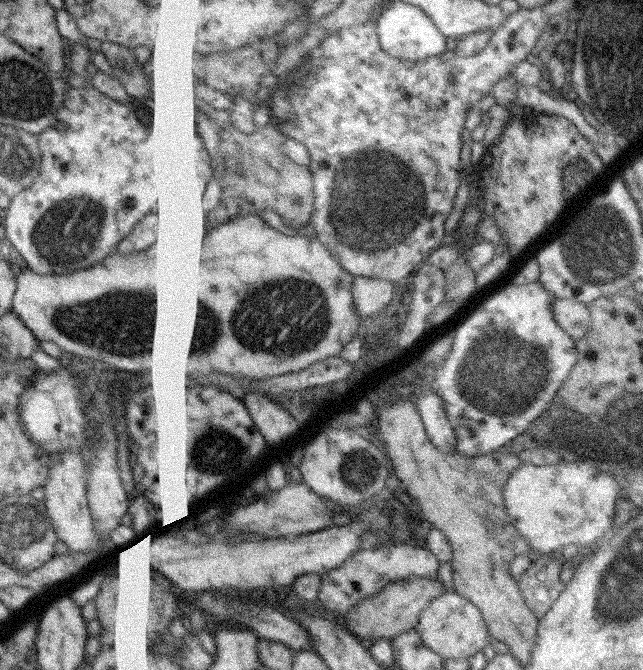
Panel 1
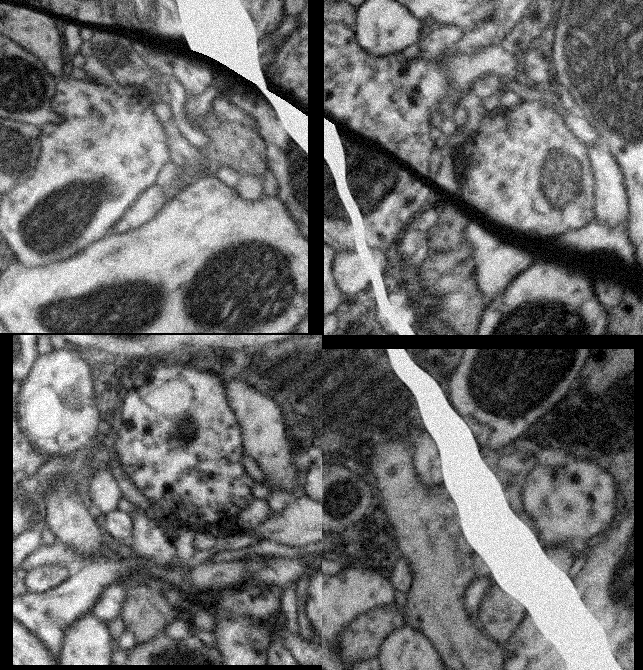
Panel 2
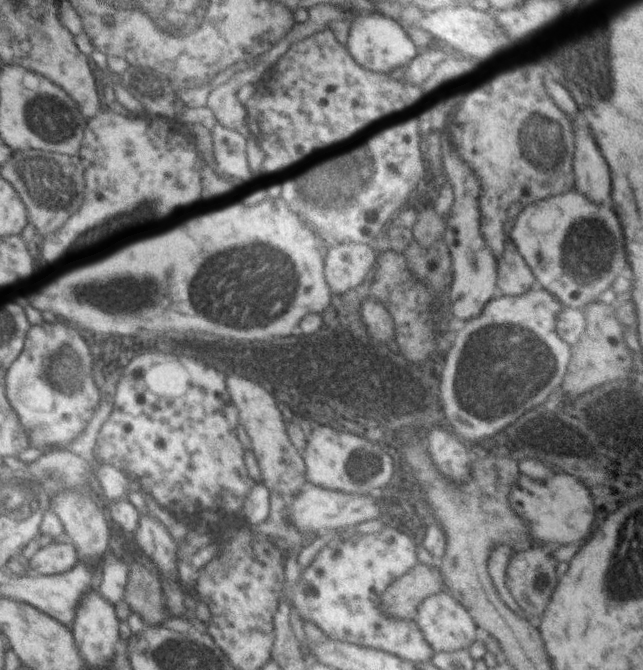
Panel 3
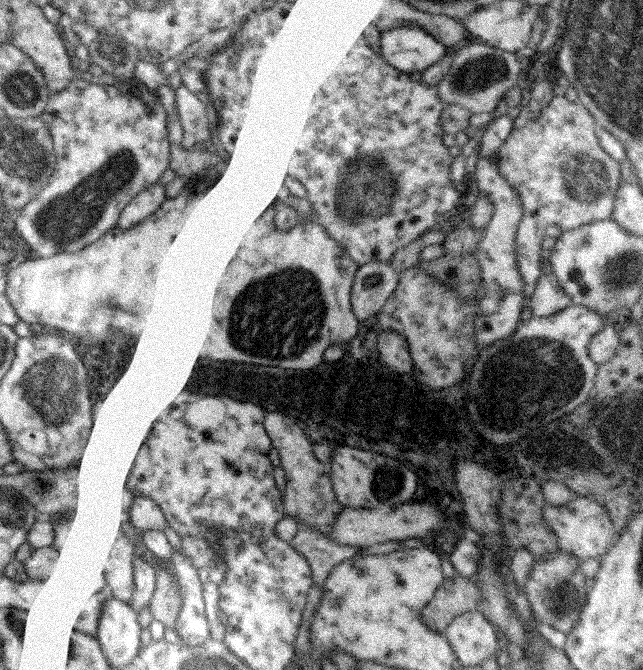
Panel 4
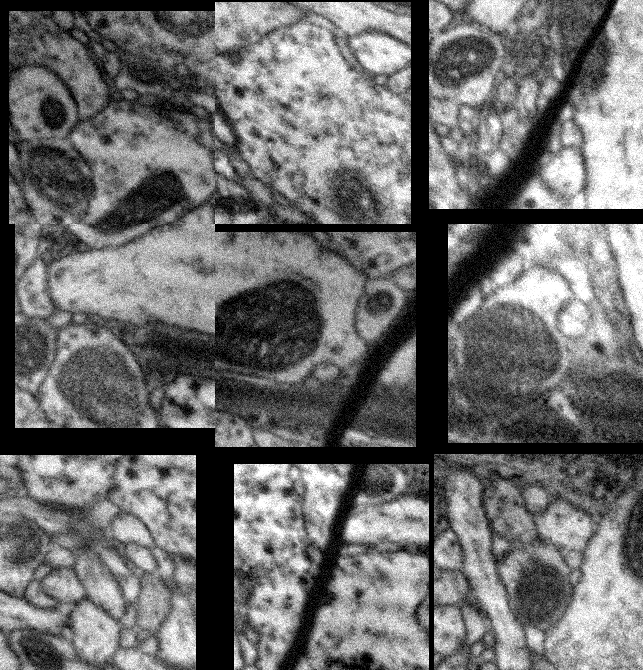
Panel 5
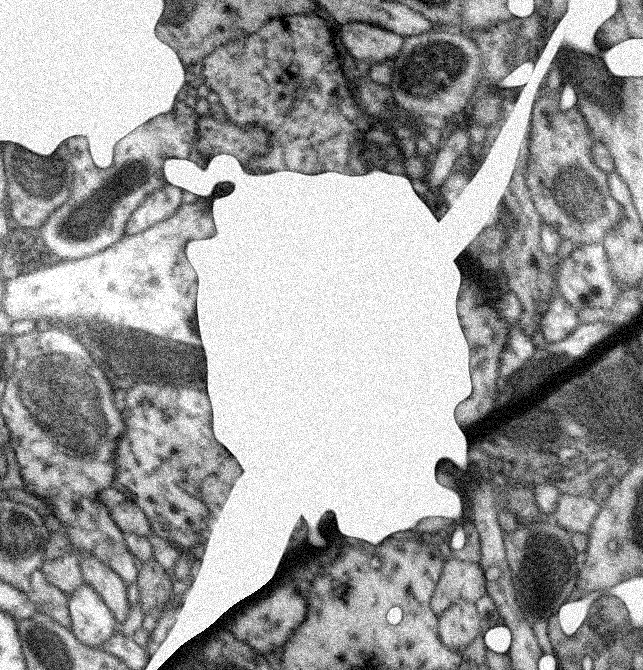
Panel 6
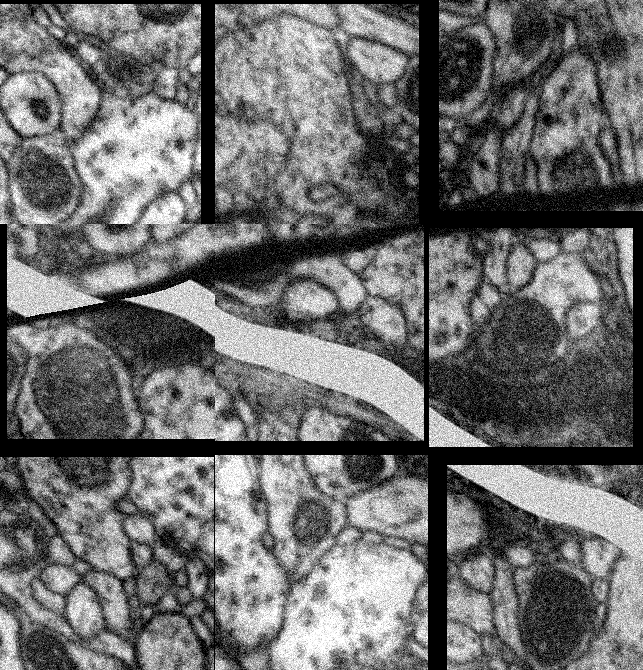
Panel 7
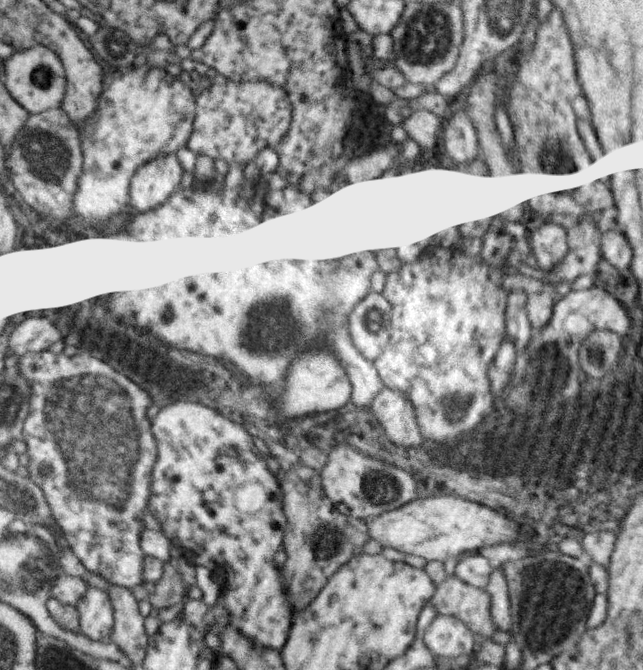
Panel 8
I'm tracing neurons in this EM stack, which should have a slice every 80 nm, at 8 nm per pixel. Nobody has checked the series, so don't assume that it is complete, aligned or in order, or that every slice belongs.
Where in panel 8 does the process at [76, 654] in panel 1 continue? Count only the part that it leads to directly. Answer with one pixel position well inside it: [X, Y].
[94, 609]

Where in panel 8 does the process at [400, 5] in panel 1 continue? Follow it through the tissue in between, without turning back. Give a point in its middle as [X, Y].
[379, 15]

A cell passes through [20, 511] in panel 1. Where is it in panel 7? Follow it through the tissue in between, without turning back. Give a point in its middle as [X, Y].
[9, 557]

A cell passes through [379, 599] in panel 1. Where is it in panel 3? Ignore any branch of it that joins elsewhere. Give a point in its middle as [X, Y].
[401, 601]

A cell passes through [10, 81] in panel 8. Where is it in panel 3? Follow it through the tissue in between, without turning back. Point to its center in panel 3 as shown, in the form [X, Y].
[34, 114]

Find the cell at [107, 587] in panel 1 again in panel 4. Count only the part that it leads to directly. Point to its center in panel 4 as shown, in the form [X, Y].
[166, 603]

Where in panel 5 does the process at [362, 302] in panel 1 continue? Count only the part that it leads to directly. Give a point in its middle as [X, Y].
[383, 300]

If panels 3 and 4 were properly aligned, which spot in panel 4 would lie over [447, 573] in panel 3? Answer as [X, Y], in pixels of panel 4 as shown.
[471, 590]

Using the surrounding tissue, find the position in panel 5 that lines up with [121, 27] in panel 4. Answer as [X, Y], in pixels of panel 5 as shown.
[156, 49]

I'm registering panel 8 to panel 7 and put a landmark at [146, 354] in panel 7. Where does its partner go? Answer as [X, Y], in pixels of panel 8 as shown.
[156, 388]

